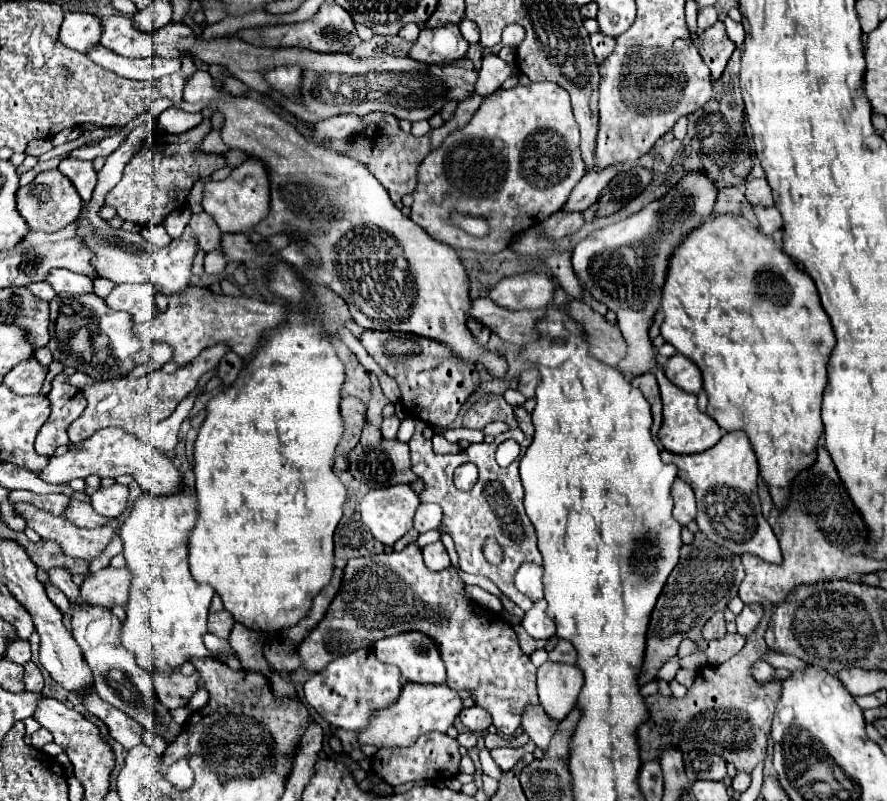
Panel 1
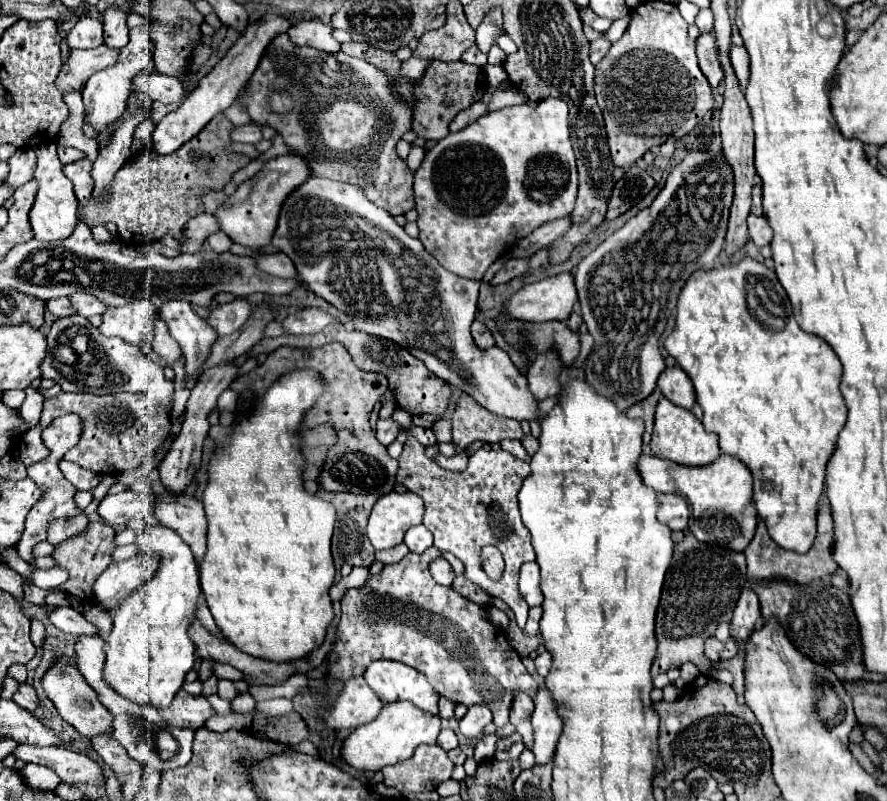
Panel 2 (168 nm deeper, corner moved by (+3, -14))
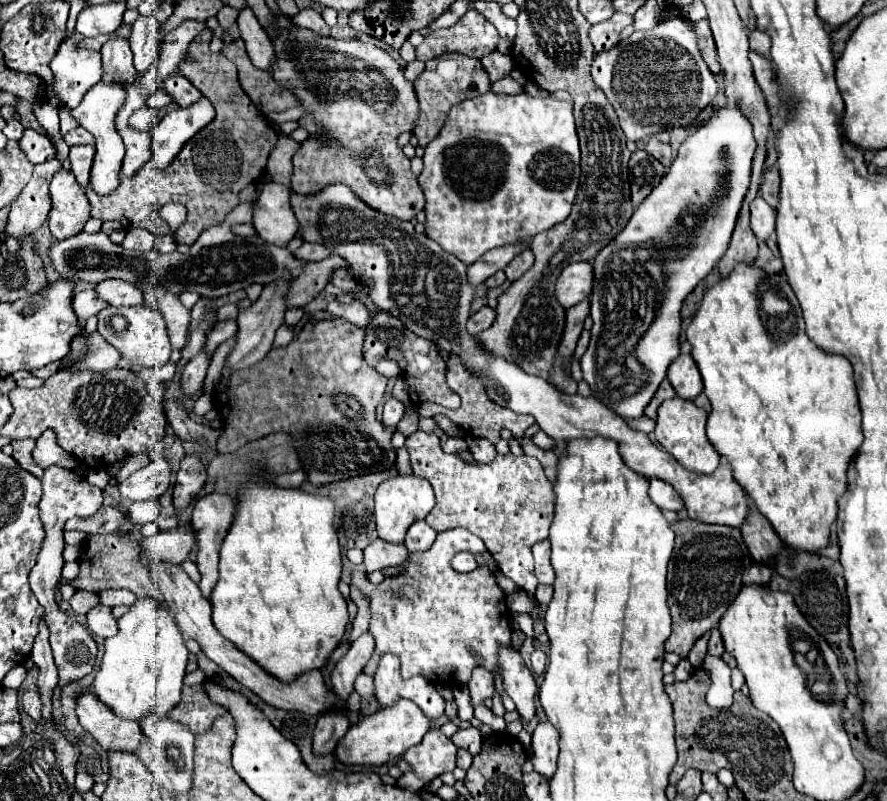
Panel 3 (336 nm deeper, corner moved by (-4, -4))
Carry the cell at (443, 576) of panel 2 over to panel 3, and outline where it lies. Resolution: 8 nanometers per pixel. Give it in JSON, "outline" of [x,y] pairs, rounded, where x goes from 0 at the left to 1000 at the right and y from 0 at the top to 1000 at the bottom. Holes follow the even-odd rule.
{"outline":[[[515,690],[515,693],[511,695],[508,705],[511,705],[511,710],[517,713],[517,715],[529,715],[529,713],[533,713],[533,710],[538,708],[538,700],[536,700],[536,695],[533,695],[531,690]]]}

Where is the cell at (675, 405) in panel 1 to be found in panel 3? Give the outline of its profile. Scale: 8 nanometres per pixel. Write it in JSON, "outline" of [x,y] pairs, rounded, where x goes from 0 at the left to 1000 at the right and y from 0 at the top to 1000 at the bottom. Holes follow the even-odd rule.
{"outline":[[[759,496],[759,498],[752,498],[743,508],[741,516],[743,516],[743,521],[741,521],[741,533],[738,533],[738,546],[752,566],[756,566],[766,578],[770,578],[772,583],[777,583],[781,588],[804,591],[811,583],[813,568],[808,566],[804,553],[795,543],[795,528],[797,528],[795,511],[788,511],[781,501]]]}

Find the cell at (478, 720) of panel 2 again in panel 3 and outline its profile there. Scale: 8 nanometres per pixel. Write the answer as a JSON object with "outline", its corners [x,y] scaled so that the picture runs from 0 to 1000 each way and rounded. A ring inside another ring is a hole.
{"outline":[[[538,833],[533,838],[531,850],[529,850],[529,863],[531,863],[531,878],[533,878],[533,883],[547,878],[547,873],[556,873],[558,858],[556,858],[554,840],[549,835]]]}

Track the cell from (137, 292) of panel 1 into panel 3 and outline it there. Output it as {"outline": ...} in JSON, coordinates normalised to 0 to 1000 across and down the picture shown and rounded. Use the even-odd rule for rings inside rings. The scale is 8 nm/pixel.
{"outline":[[[152,381],[152,383],[118,383],[112,391],[112,416],[136,441],[141,441],[141,448],[154,456],[163,458],[184,458],[191,451],[193,443],[193,428],[188,418],[186,398],[179,388],[166,383],[166,381]]]}

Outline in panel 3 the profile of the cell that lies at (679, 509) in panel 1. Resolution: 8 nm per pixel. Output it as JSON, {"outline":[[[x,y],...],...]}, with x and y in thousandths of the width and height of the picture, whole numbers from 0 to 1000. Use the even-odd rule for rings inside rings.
{"outline":[[[734,598],[732,603],[732,620],[736,623],[738,630],[743,630],[745,635],[752,635],[752,638],[770,638],[772,635],[772,628],[770,623],[761,615],[759,608],[754,608],[754,603],[745,600],[745,598]]]}

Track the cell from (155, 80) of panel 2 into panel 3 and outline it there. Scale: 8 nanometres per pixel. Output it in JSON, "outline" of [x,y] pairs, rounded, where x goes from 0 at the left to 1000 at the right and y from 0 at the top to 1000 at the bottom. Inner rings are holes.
{"outline":[[[193,94],[186,99],[186,114],[195,121],[195,129],[202,134],[215,131],[218,126],[227,124],[227,114],[220,111],[206,94]]]}

